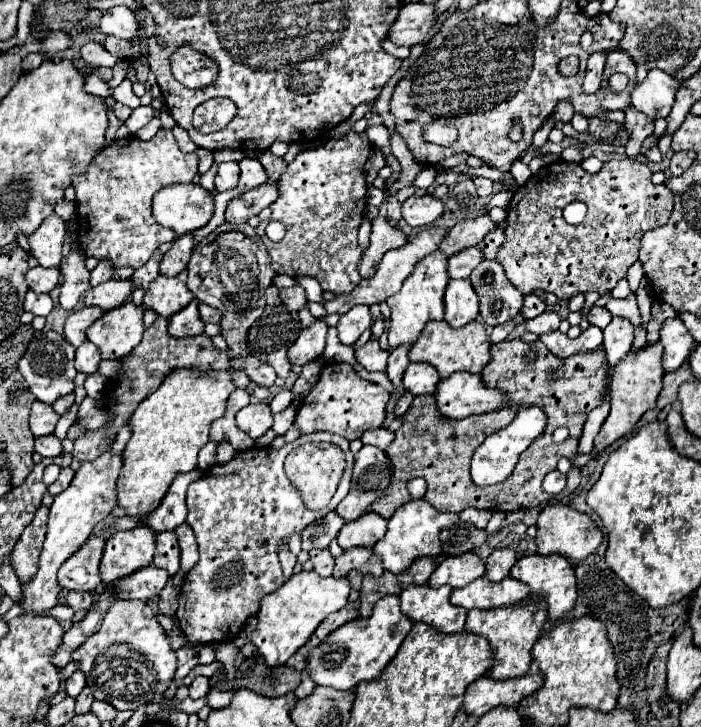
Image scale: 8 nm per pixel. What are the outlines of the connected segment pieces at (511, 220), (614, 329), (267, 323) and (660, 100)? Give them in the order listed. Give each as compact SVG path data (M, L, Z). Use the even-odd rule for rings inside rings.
M633 158L609 160L597 174L589 174L581 164L557 160L515 190L507 208L505 244L497 262L523 294L545 290L569 300L595 290L603 296L637 262L643 232L665 226L671 210L673 192L665 184L655 186L651 182L651 170L645 162ZM575 200L587 204L587 216L581 224L571 226L563 218L563 208Z
M615 316L611 324L603 330L603 346L607 350L609 366L613 368L629 350L633 344L633 326L627 318Z
M271 294L263 316L249 330L249 348L261 362L271 364L279 378L287 378L291 374L287 350L301 330L299 312L287 310L281 298Z
M657 68L649 70L647 78L631 92L631 104L649 118L667 118L673 106L679 82L673 76L659 76Z

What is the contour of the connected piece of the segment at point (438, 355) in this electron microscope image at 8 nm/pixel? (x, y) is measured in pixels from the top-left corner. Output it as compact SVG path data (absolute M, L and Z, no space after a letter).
M441 320L441 322L429 322L423 328L419 340L413 344L409 352L409 358L411 362L427 362L437 368L441 378L449 378L453 372L459 372L459 370L481 374L485 364L489 364L491 360L489 348L491 348L491 342L489 342L489 336L485 334L483 322L473 320L463 328L451 328L445 320Z

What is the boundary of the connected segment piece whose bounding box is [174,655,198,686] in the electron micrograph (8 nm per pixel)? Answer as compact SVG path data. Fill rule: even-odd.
M195 655L192 659L190 659L187 663L178 667L177 672L175 673L175 683L177 686L181 686L181 681L189 674L189 672L198 665L198 658Z

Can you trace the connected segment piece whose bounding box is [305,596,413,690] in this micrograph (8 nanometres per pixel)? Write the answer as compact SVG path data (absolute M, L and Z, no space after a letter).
M385 596L375 604L371 618L347 622L315 646L307 656L305 670L317 686L331 686L337 690L351 690L363 680L375 680L397 654L401 642L411 630L411 624L409 616L401 612L399 598Z

